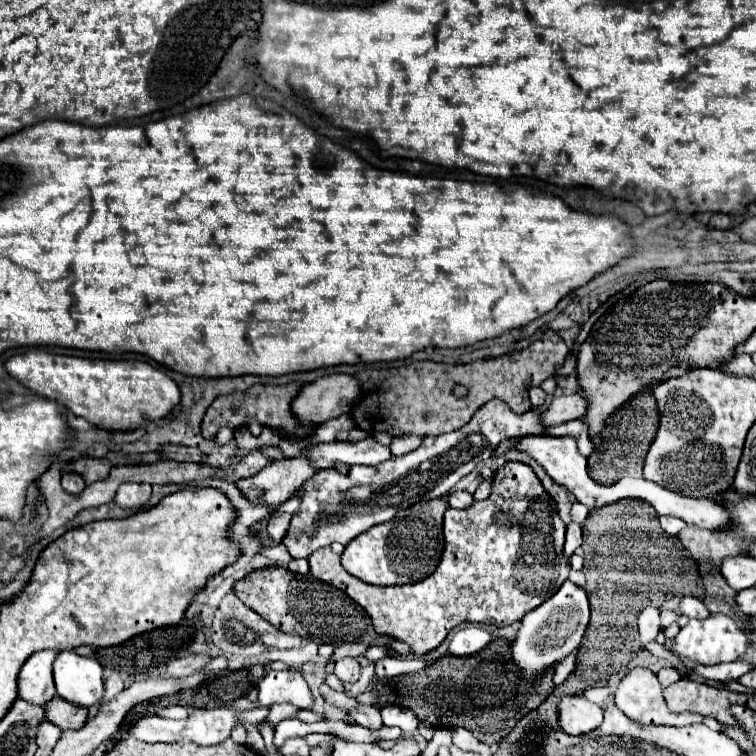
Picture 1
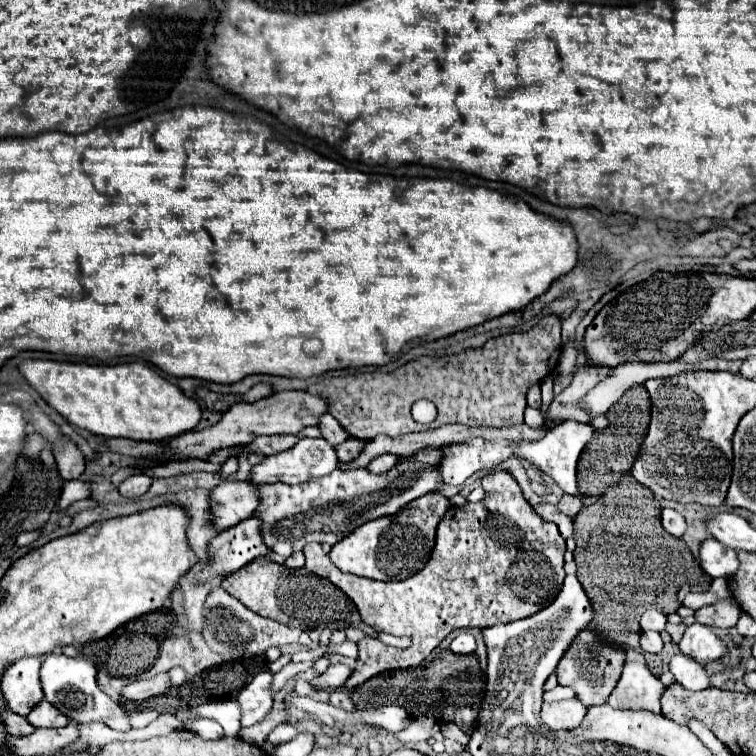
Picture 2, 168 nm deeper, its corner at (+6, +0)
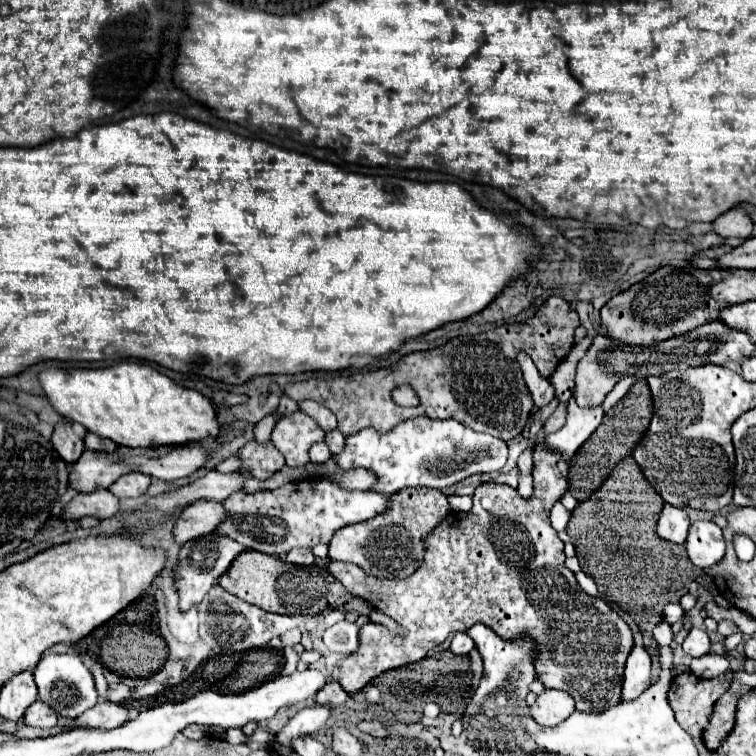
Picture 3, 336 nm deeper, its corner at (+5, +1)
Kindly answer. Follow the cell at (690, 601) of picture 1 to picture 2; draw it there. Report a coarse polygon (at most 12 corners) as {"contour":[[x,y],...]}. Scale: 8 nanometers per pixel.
{"contour":[[719,601],[695,611],[695,621],[729,629],[741,607]]}

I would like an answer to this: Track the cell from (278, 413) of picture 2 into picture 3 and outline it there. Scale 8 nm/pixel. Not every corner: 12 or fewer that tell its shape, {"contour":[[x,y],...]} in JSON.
{"contour":[[204,444],[84,450],[68,486],[90,494],[128,472],[178,480],[202,468]]}

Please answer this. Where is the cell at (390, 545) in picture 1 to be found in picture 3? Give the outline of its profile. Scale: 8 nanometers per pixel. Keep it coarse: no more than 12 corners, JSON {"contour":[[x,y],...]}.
{"contour":[[406,488],[372,520],[334,534],[330,560],[406,578],[450,512],[440,490]]}

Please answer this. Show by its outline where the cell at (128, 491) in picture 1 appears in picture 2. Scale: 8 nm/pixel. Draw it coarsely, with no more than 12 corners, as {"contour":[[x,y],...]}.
{"contour":[[133,475],[119,485],[123,497],[141,497],[151,485],[151,477]]}

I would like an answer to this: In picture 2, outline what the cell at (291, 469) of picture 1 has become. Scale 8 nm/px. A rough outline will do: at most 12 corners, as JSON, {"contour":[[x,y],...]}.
{"contour":[[223,481],[211,489],[215,527],[255,515],[259,483]]}

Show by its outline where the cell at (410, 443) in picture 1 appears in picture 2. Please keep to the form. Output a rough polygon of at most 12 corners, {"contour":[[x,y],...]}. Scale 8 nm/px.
{"contour":[[393,453],[375,457],[367,465],[373,473],[385,473],[397,463]]}

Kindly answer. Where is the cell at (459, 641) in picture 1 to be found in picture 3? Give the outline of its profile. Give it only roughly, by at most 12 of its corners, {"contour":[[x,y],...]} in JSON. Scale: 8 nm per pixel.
{"contour":[[456,634],[450,650],[466,656],[474,648],[468,634]]}

